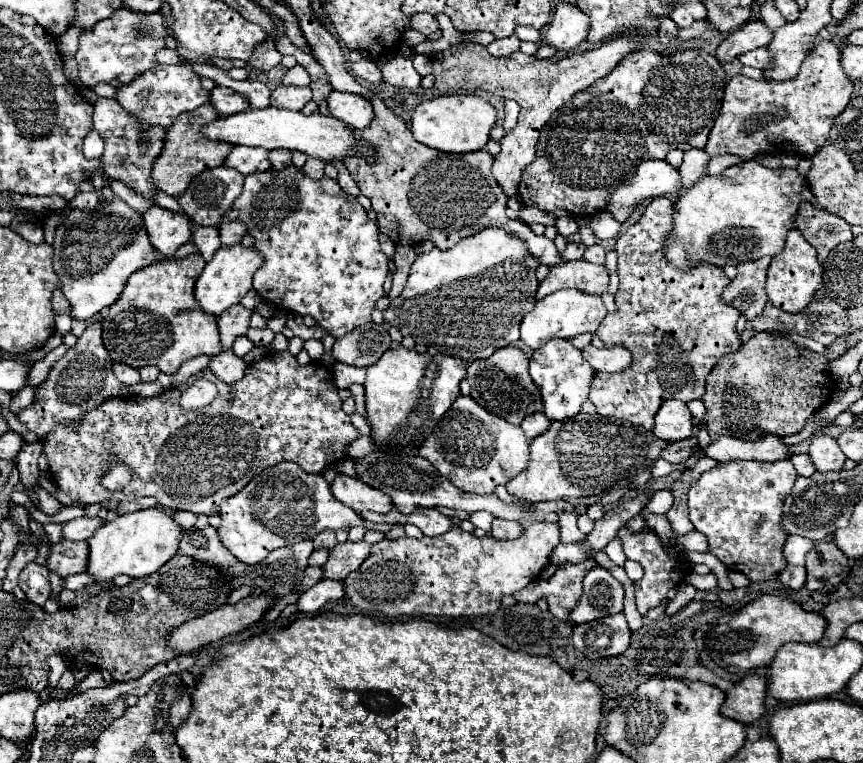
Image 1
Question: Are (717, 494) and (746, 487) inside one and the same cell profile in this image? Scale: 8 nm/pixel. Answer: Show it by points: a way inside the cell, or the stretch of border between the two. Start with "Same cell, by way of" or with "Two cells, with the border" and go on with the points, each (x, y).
Same cell, by way of (733, 491)

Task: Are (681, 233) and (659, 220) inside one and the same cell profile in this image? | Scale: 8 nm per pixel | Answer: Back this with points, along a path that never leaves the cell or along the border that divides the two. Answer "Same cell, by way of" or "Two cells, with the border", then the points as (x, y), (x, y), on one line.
Two cells, with the border (673, 203), (673, 211), (671, 215), (673, 222), (671, 223), (671, 230), (669, 231), (669, 233), (667, 233), (667, 238), (664, 240), (664, 255)

